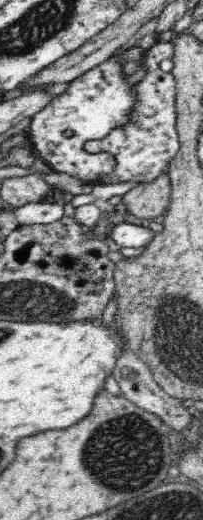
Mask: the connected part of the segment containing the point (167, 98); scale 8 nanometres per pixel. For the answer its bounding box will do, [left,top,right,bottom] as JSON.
[83,41,179,185]

